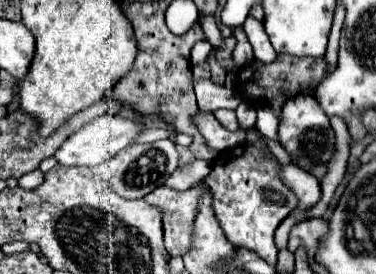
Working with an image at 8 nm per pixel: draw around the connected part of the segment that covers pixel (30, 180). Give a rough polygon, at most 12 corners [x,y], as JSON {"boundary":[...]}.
{"boundary":[[40,170],[18,180],[22,188],[36,188],[42,184],[44,174]]}

